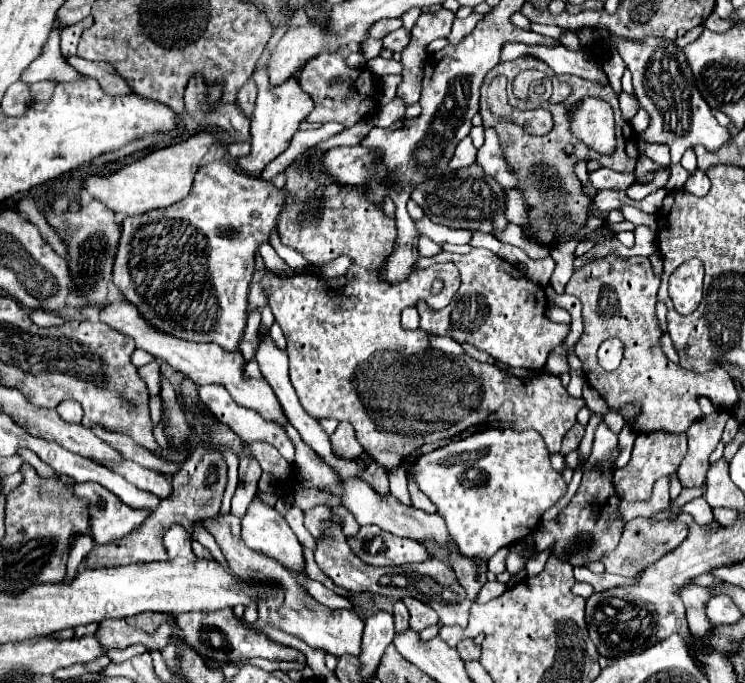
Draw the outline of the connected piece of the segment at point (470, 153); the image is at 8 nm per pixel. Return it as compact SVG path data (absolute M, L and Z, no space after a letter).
M465 137L465 139L457 145L457 149L455 149L455 157L453 157L453 161L450 161L449 163L451 170L455 172L469 167L471 163L475 163L475 155L477 155L475 145L471 143L469 137Z

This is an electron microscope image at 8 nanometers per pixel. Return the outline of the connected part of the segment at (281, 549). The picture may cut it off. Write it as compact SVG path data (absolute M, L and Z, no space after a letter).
M255 495L255 499L251 501L245 517L241 519L241 537L243 537L245 545L249 545L251 549L257 549L257 551L277 559L285 567L291 567L295 571L303 571L305 563L303 563L303 553L301 553L299 539L291 531L285 517L275 507L267 505L259 495Z

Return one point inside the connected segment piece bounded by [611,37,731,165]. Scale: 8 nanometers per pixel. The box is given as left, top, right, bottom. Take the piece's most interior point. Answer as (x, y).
(680, 118)

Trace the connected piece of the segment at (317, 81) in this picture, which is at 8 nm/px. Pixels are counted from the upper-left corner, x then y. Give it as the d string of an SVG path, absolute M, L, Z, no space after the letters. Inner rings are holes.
M321 53L321 57L313 57L313 61L309 61L309 65L305 65L305 69L301 71L299 83L301 83L301 89L305 89L315 101L315 109L307 117L309 123L335 121L335 123L341 123L345 129L351 129L361 119L373 115L378 109L379 93L375 93L377 81L371 77L371 71L365 67L349 69L345 65L345 59L339 53ZM333 77L341 77L343 81L331 87L329 81Z

